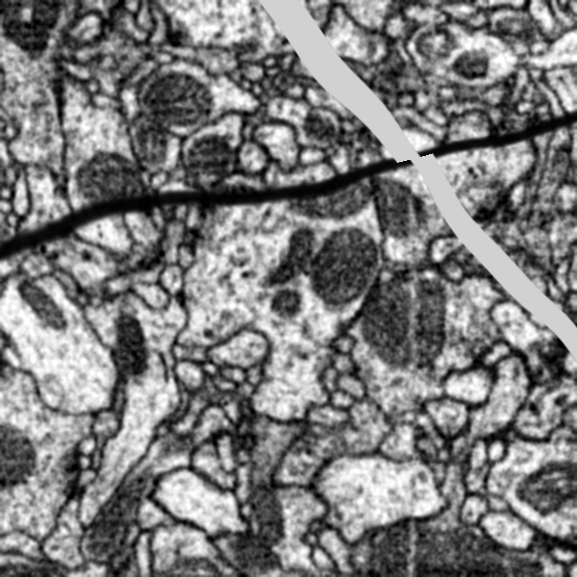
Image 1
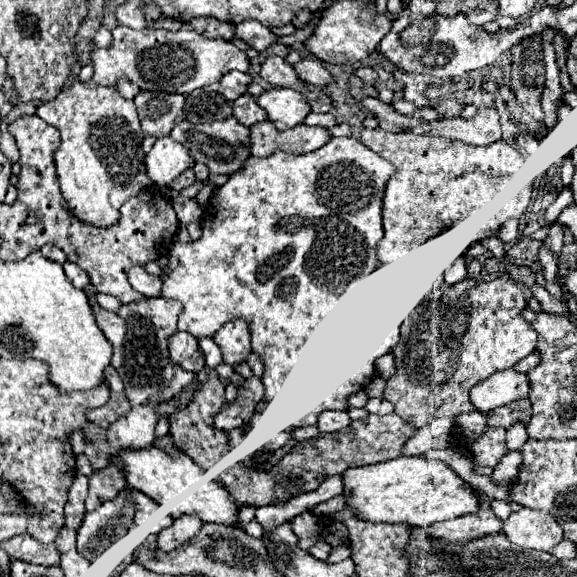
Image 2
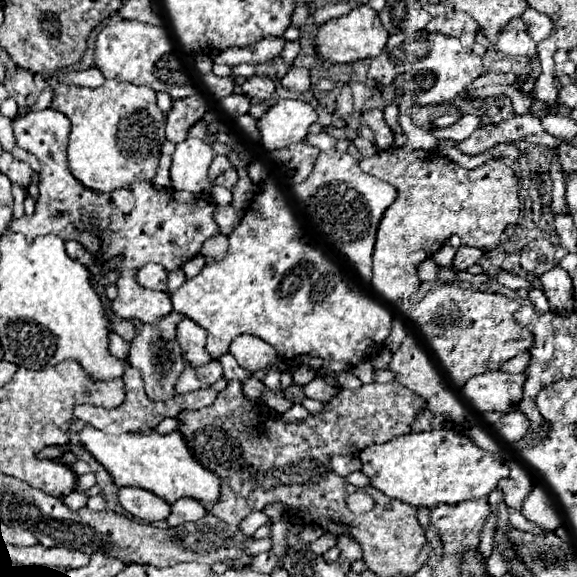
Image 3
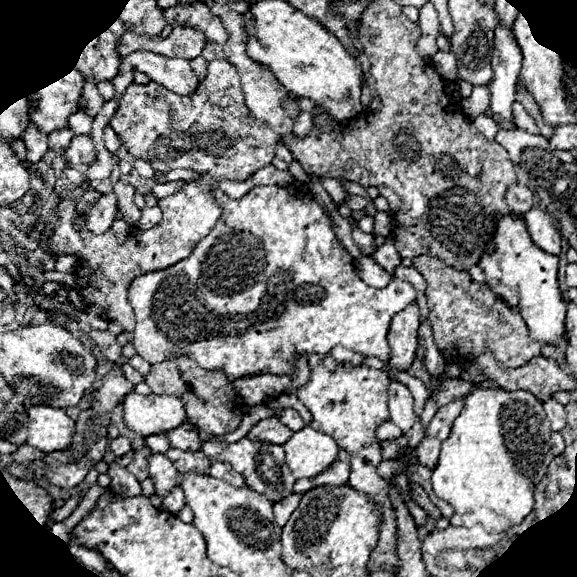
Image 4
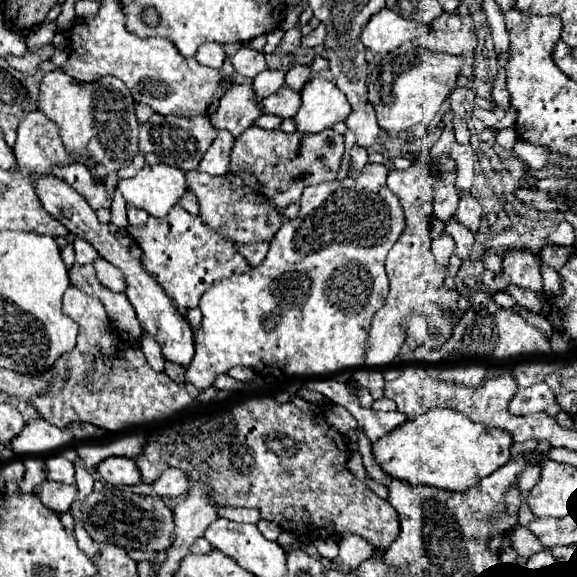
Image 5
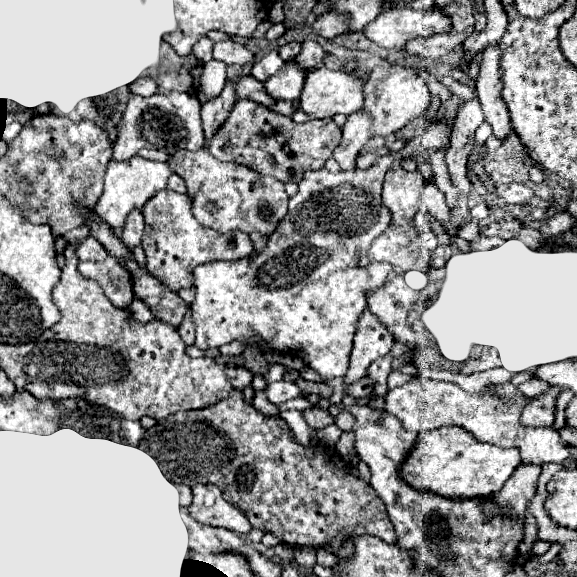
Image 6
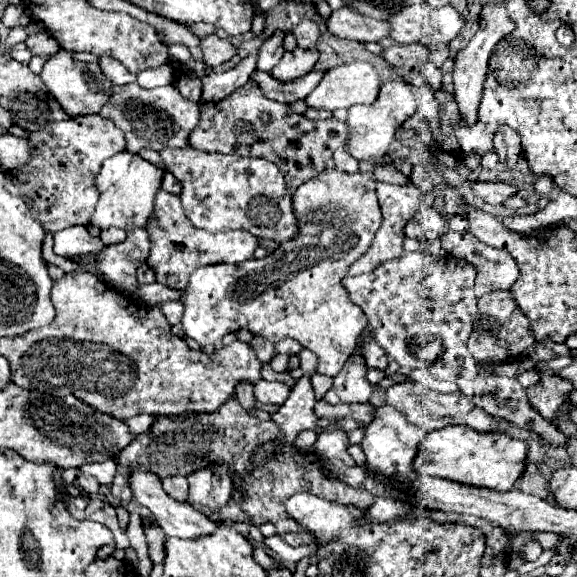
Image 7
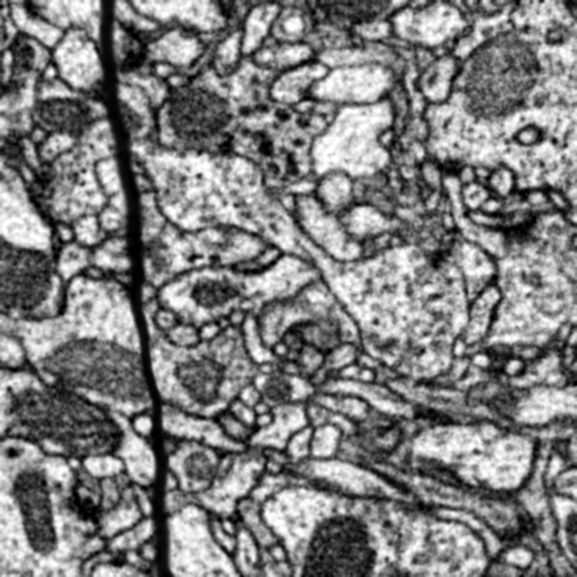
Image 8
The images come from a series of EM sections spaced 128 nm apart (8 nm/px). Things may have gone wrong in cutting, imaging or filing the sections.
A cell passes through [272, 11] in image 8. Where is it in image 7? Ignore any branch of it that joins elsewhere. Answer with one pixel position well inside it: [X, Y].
[271, 53]

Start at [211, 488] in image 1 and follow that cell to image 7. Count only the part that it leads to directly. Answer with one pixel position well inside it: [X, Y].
[64, 430]

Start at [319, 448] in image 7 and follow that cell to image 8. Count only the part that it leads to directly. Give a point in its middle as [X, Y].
[325, 443]

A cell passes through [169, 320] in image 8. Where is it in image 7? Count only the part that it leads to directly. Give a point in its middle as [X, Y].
[173, 310]

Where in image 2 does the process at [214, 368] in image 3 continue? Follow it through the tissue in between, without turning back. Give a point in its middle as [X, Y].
[138, 333]

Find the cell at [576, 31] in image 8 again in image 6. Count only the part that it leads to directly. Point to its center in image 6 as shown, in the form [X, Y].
[566, 116]

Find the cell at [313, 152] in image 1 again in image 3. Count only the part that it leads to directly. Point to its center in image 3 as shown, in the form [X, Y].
[323, 140]

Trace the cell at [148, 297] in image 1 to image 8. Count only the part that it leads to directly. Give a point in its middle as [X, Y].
[87, 233]

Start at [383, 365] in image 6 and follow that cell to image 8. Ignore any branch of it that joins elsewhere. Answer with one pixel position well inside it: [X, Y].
[314, 304]

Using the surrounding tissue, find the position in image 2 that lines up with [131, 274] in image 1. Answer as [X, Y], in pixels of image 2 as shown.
[136, 264]

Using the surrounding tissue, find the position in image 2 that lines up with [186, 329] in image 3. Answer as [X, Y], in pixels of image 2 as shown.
[167, 324]

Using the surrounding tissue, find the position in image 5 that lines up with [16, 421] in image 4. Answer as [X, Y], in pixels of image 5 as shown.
[408, 14]

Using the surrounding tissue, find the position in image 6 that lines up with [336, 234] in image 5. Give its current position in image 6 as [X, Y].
[333, 219]

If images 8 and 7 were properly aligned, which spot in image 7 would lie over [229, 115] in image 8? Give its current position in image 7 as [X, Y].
[246, 113]

